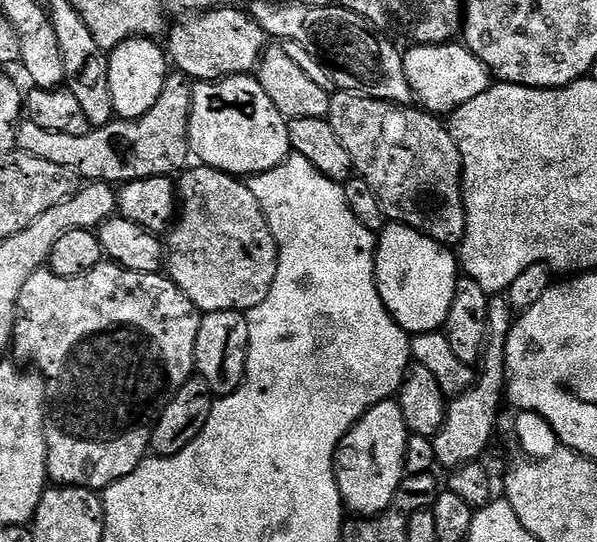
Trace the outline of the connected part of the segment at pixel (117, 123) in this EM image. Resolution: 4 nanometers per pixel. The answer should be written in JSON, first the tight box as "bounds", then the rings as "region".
{"bounds":[16,74,193,186],"region":[[[169,74],[162,86],[162,94],[158,94],[158,102],[154,102],[152,109],[142,114],[142,118],[116,118],[111,124],[92,128],[81,136],[54,134],[54,130],[42,130],[42,126],[34,126],[32,120],[25,119],[18,130],[16,147],[26,154],[34,154],[34,158],[43,158],[46,162],[54,162],[54,166],[67,168],[84,182],[123,186],[131,180],[172,176],[179,173],[189,163],[187,160],[190,160],[188,127],[193,87],[193,81],[187,76]]]}

